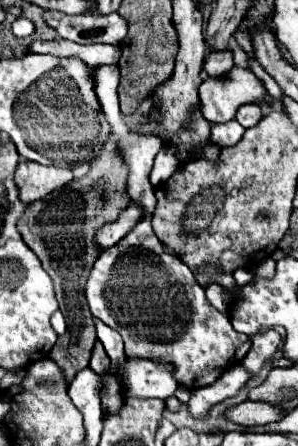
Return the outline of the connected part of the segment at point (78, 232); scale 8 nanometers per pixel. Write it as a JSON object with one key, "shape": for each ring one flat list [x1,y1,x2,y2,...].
{"shape":[[103,153,93,163,89,175,69,183,67,187,61,187,59,191,53,191,43,201,31,203,17,223,23,241,35,251,35,255,43,263,43,269,51,275,55,283,59,311,65,315,67,321,67,333,57,339,53,351,49,353,49,359,55,361,57,367,63,371,67,385,71,385,73,377,79,371,89,367,89,357,95,343,95,323,87,307,83,287,99,255,99,247,95,245,93,235,97,227,115,221,117,215,127,207,129,199,125,191,125,181,127,181,127,167,121,155]]}

